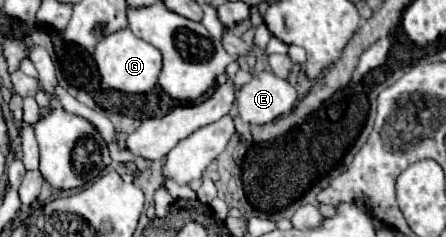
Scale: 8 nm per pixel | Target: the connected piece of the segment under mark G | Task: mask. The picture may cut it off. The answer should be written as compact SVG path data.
M130 29L116 31L114 35L106 35L106 39L98 41L98 47L94 49L94 59L102 77L104 87L118 89L124 93L148 93L154 89L158 81L158 73L162 69L162 55L160 51L138 39Z

